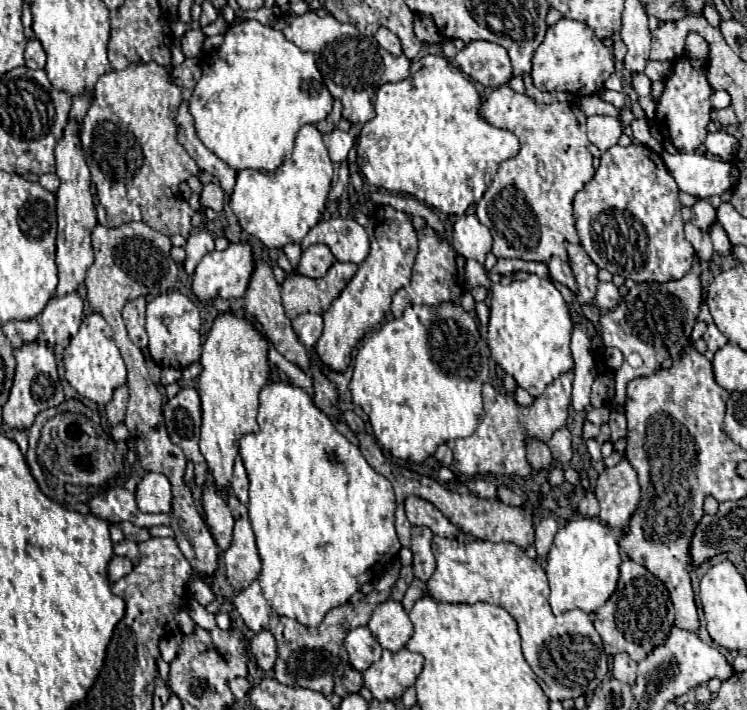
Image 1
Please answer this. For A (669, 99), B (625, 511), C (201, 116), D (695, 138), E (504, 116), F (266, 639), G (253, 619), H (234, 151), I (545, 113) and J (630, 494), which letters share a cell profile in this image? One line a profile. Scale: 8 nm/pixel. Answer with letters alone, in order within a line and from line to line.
A D
B J
C H
E I
F
G

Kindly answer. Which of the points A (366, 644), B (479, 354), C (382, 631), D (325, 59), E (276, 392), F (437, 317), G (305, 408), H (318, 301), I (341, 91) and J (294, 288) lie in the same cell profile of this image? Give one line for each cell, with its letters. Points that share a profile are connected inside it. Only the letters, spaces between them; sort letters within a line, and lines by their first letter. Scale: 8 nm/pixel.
A
B F
C
D I
E G
H J

